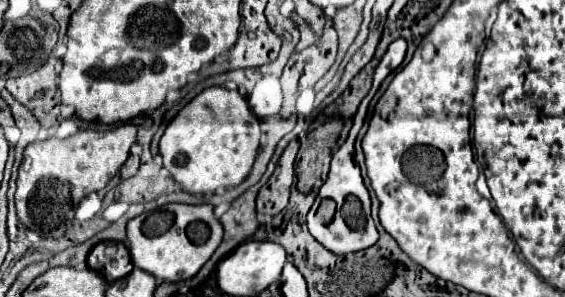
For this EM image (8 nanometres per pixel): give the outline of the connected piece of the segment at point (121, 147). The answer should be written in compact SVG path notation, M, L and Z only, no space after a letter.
M124 123L110 131L82 129L66 139L50 137L40 143L30 143L24 149L16 189L16 209L22 225L40 237L60 239L72 225L80 199L108 185L108 181L126 163L134 141L136 127L132 123Z

